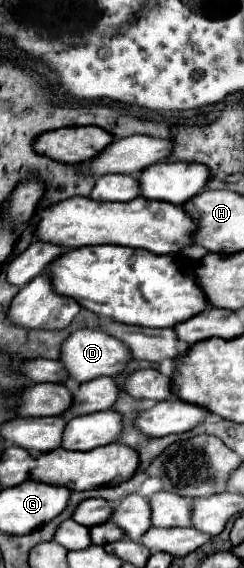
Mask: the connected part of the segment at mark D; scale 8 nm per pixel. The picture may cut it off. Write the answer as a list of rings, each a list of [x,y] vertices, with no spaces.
[[[78,329],[74,331],[62,345],[62,357],[60,361],[64,363],[66,371],[68,371],[68,381],[76,381],[76,383],[86,383],[90,379],[98,379],[98,377],[116,377],[124,371],[124,365],[130,361],[130,349],[126,349],[126,345],[122,345],[122,341],[118,341],[116,337],[110,337],[108,333],[102,331],[94,331],[94,329]]]

